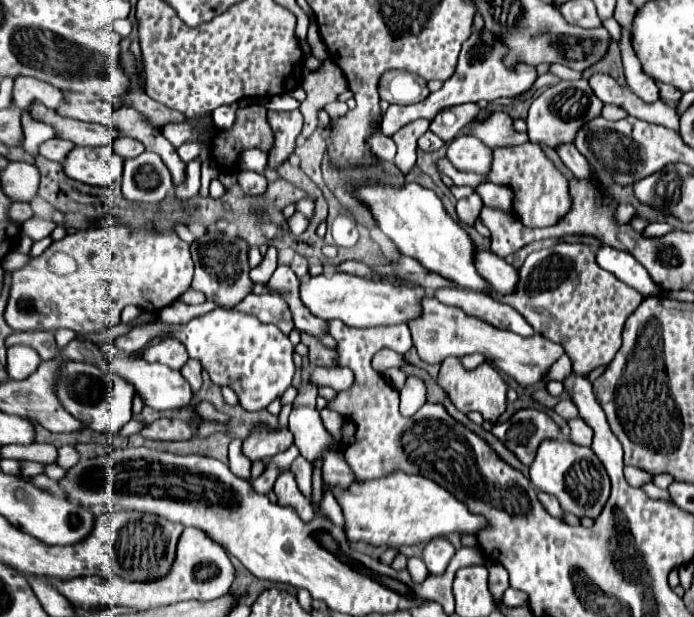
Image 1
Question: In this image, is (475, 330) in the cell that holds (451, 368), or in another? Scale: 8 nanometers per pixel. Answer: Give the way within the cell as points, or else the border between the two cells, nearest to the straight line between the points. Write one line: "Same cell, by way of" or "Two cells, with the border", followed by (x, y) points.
Two cells, with the border (441, 364), (448, 357), (455, 357), (459, 359)

